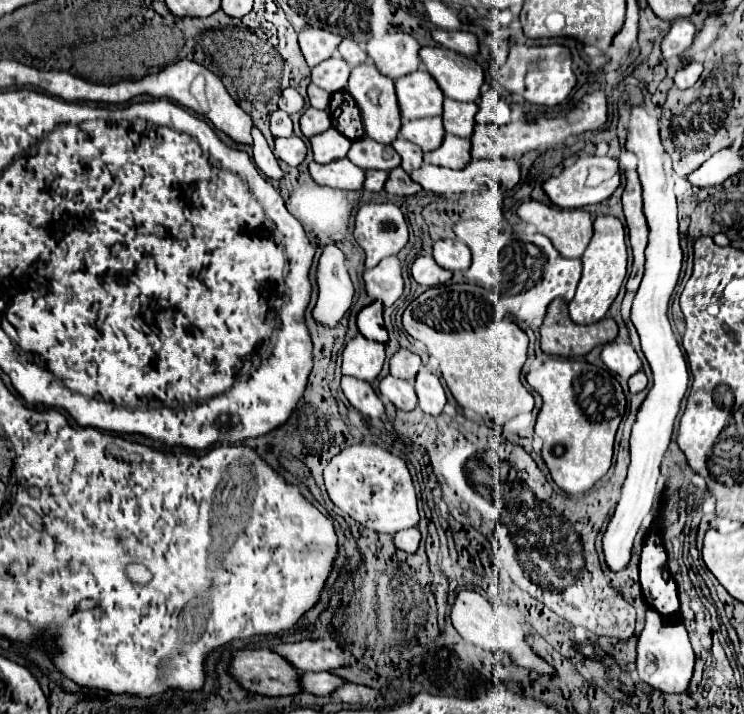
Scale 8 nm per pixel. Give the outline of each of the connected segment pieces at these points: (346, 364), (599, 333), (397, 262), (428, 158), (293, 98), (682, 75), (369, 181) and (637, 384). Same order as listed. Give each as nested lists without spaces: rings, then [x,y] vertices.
[[[361,333],[353,337],[343,349],[343,375],[363,381],[373,381],[385,361],[385,345],[365,339]]]
[[[553,299],[547,307],[547,315],[545,321],[541,325],[541,349],[547,355],[553,357],[563,357],[563,359],[575,359],[575,357],[583,357],[587,355],[593,347],[597,345],[605,345],[609,341],[613,341],[617,337],[617,323],[611,317],[605,317],[597,323],[591,325],[577,325],[569,319],[569,311],[567,311],[567,303],[563,299]]]
[[[393,255],[393,257],[385,257],[377,267],[367,269],[363,273],[367,295],[371,301],[379,299],[385,307],[389,307],[403,295],[401,267],[403,261],[397,255]]]
[[[445,135],[441,147],[425,153],[423,159],[425,159],[425,163],[431,163],[431,165],[441,165],[441,167],[449,167],[449,169],[463,169],[473,159],[469,139],[461,139],[457,135]]]
[[[285,89],[285,91],[281,93],[281,99],[279,99],[279,109],[287,111],[287,113],[291,115],[291,113],[299,113],[303,107],[305,107],[305,101],[303,101],[303,97],[299,95],[299,91]]]
[[[701,61],[687,63],[687,65],[685,65],[677,75],[675,75],[675,85],[677,85],[679,89],[689,89],[689,87],[693,87],[693,85],[697,83],[701,71],[703,71]]]
[[[367,171],[365,173],[365,189],[367,191],[381,191],[385,181],[387,181],[387,171]]]
[[[639,371],[637,375],[633,375],[633,377],[629,379],[629,391],[631,391],[631,395],[643,391],[645,387],[647,387],[647,377],[645,377],[643,371]]]

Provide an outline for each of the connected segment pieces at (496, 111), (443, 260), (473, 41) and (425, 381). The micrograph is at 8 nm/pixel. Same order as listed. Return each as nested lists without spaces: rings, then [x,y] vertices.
[[[489,89],[481,95],[479,111],[475,115],[477,123],[495,123],[495,125],[507,125],[511,121],[511,107],[509,103],[495,91]]]
[[[441,239],[433,243],[435,261],[449,271],[465,271],[471,263],[471,251],[465,243],[453,239]]]
[[[433,29],[431,37],[445,49],[451,49],[461,55],[475,55],[477,53],[477,37],[467,31],[447,31],[447,29]]]
[[[421,369],[417,373],[417,381],[415,381],[415,391],[419,397],[419,407],[429,413],[429,415],[439,415],[447,403],[445,397],[445,389],[439,381],[439,377],[435,373],[431,373],[429,369]]]

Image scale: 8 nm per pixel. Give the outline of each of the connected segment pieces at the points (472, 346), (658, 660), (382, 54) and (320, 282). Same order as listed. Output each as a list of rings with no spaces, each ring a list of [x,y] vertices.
[[[449,283],[427,289],[403,311],[403,327],[413,337],[427,345],[431,355],[439,355],[441,373],[447,381],[449,391],[463,409],[473,409],[475,413],[493,419],[497,425],[507,423],[511,417],[531,411],[535,407],[533,395],[521,383],[521,367],[527,357],[529,337],[527,333],[509,317],[497,317],[493,303],[487,299],[491,291],[471,283]]]
[[[645,603],[645,627],[637,641],[637,671],[639,679],[663,693],[683,693],[693,675],[695,653],[691,649],[685,625],[681,619],[665,619]]]
[[[407,33],[377,35],[367,43],[367,55],[377,69],[391,79],[399,79],[419,69],[419,49],[419,43]]]
[[[327,245],[321,253],[317,269],[317,289],[319,295],[311,315],[317,325],[333,329],[351,309],[355,295],[355,287],[345,265],[345,255],[335,245]]]

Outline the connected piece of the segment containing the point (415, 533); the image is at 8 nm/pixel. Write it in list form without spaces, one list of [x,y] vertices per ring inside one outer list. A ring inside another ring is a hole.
[[[411,527],[411,529],[403,529],[403,531],[397,531],[393,535],[395,539],[395,547],[405,551],[405,553],[415,553],[417,547],[419,547],[419,541],[421,541],[421,533],[417,527]]]

